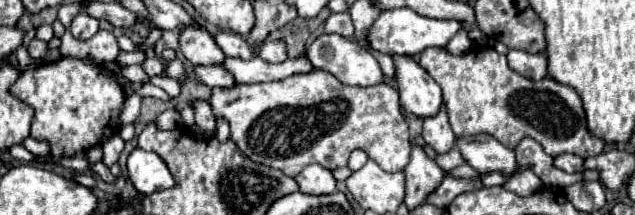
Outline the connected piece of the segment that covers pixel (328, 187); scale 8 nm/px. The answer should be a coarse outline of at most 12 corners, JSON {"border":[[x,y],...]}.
{"border":[[308,165],[296,177],[300,191],[326,195],[336,191],[332,171]]}

